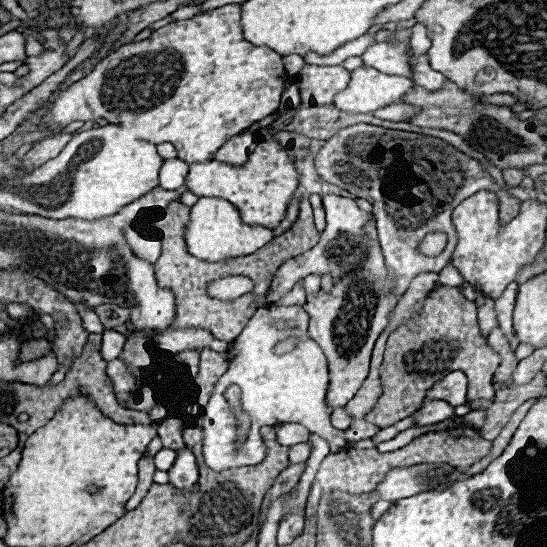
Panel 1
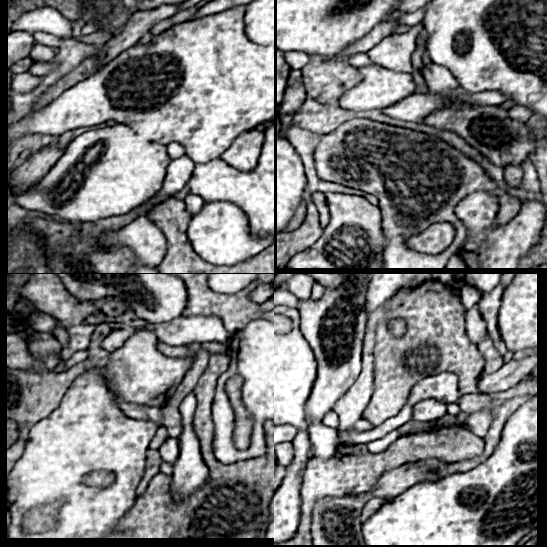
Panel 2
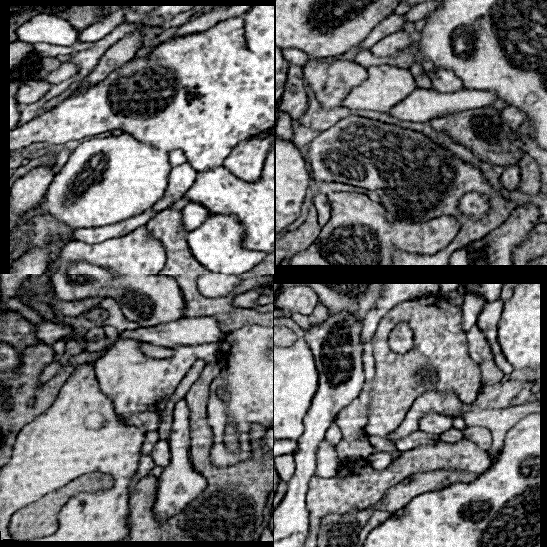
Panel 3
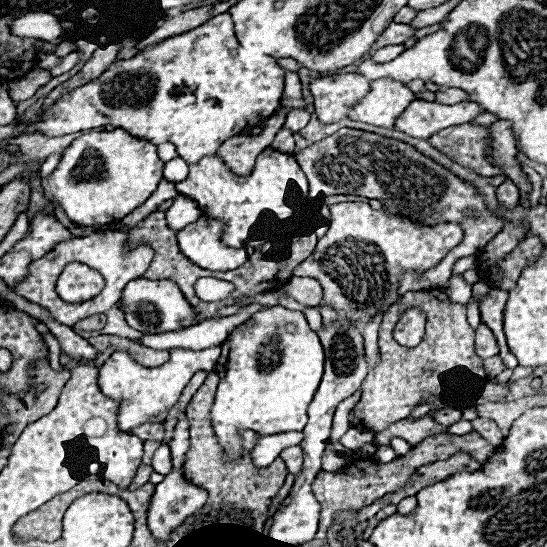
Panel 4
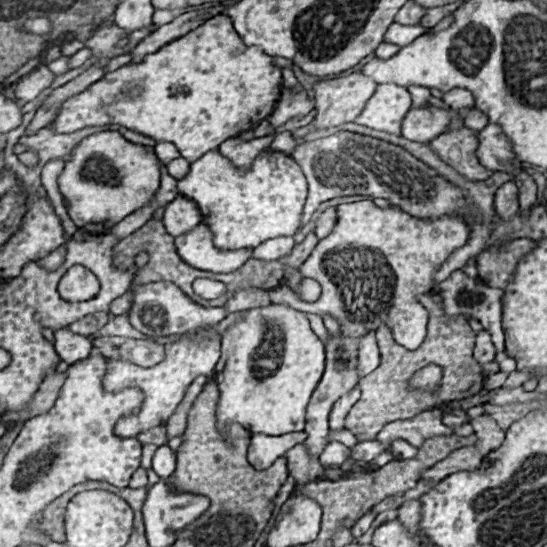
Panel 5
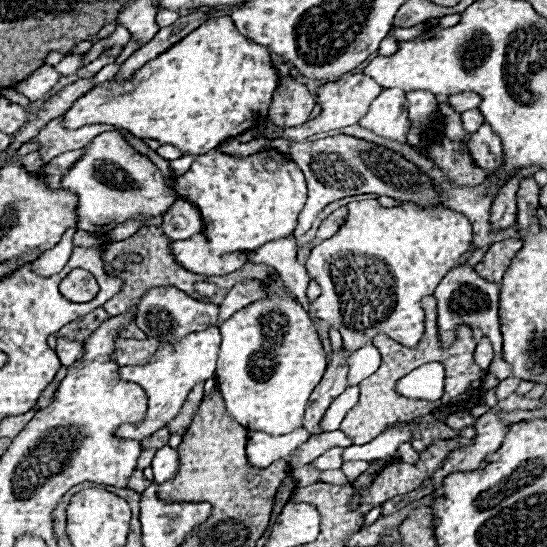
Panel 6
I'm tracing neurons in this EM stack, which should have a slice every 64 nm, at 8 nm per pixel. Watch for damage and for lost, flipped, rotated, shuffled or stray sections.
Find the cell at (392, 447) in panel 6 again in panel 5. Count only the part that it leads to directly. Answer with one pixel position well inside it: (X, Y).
(366, 452)

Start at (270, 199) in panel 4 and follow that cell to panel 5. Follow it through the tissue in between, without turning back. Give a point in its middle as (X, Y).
(244, 208)

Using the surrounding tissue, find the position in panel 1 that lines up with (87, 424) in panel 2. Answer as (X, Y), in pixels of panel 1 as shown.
(81, 433)

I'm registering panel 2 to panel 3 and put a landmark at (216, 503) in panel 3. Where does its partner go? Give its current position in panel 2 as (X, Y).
(223, 500)

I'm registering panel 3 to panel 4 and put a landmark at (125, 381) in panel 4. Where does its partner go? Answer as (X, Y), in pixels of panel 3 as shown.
(124, 375)

